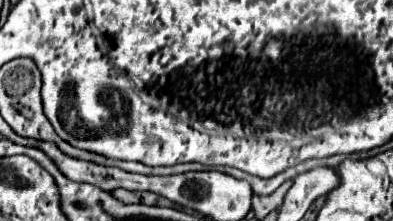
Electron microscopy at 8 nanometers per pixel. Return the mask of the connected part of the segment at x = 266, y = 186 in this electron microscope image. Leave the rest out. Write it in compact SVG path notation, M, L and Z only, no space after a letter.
M306 160L306 162L298 164L298 166L292 166L292 168L284 170L284 172L280 172L278 176L274 176L274 178L270 178L270 180L262 180L262 178L250 176L250 174L240 172L240 170L236 170L236 168L233 167L223 167L219 169L219 171L230 174L230 176L234 176L234 178L238 178L238 180L246 180L246 182L252 186L252 192L254 192L254 194L272 194L272 192L274 192L282 182L286 182L288 178L296 178L298 174L308 172L308 170L316 168L316 166L320 166L320 160Z

